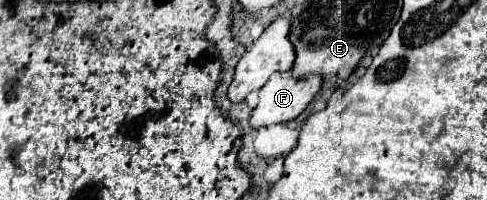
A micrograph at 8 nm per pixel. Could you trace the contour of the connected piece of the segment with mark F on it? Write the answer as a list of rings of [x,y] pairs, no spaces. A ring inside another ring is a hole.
[[[286,71],[278,73],[276,77],[270,77],[270,81],[258,93],[260,103],[250,117],[250,125],[254,129],[260,129],[296,119],[314,99],[320,87],[322,87],[320,75],[294,79],[292,73]]]

